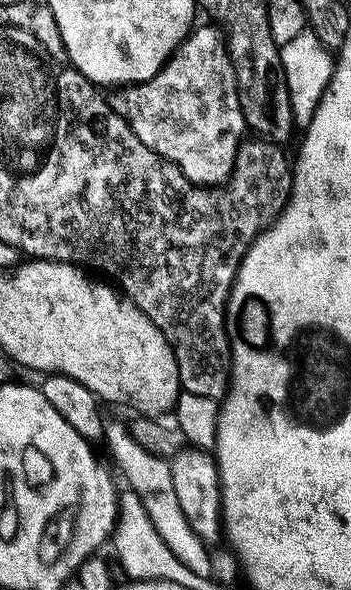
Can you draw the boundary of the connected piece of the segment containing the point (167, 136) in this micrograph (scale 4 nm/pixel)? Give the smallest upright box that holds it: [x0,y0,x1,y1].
[110,27,246,187]

